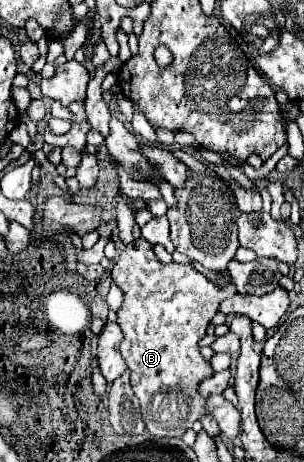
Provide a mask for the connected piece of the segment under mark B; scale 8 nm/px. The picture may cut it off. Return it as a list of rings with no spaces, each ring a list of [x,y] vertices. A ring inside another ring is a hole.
[[[141,237],[123,247],[121,257],[113,263],[111,279],[125,291],[123,307],[117,311],[119,313],[117,323],[125,333],[119,349],[131,371],[131,385],[141,401],[141,411],[147,431],[157,437],[181,437],[191,427],[193,421],[200,420],[205,414],[211,414],[225,437],[237,439],[241,431],[239,423],[241,419],[237,407],[223,395],[211,396],[208,400],[204,400],[197,391],[199,383],[214,374],[211,363],[199,353],[199,339],[201,335],[205,335],[205,329],[211,323],[213,315],[219,311],[219,305],[235,295],[235,285],[231,277],[227,285],[219,287],[205,275],[197,273],[191,265],[179,265],[175,261],[161,263],[153,253],[153,245]]]

